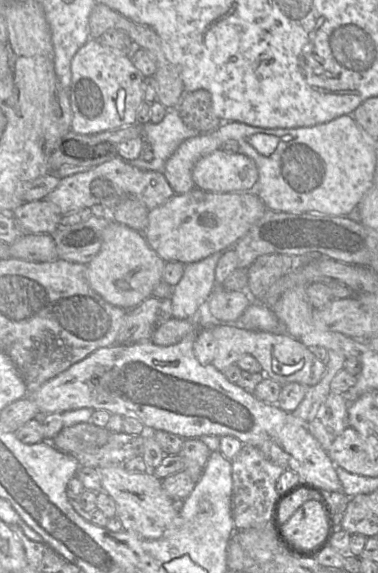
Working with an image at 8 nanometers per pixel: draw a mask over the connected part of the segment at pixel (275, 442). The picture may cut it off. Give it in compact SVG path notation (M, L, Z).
M193 331L180 342L169 346L159 346L146 340L101 347L26 396L37 404L41 415L91 408L106 410L122 417L135 417L144 424L147 431L162 430L183 439L199 438L203 435L233 436L243 444L258 448L271 462L296 472L302 481L320 488L323 492L341 492L343 488L336 473L336 465L310 433L307 423L291 412L282 410L277 404L263 402L231 383L212 363L201 364L193 349L198 332Z

